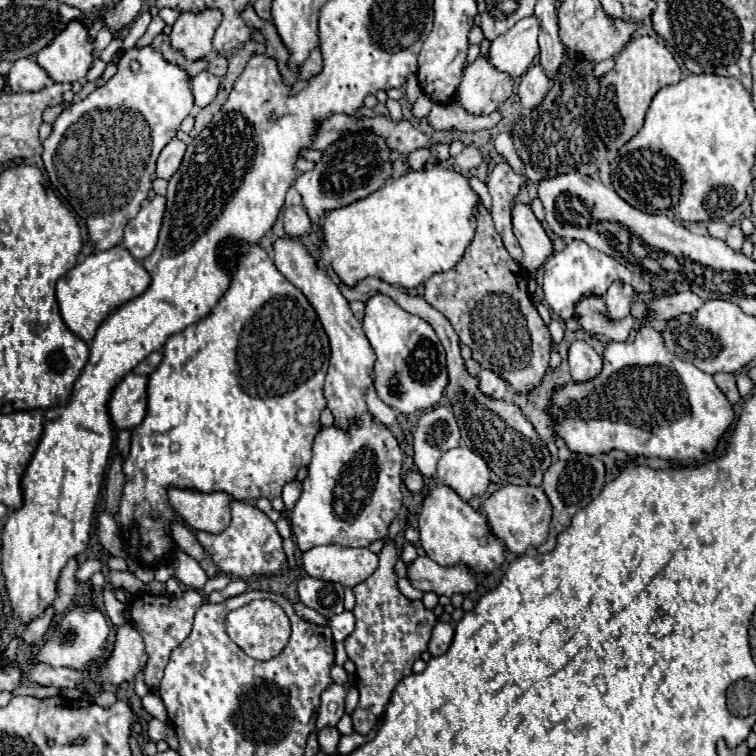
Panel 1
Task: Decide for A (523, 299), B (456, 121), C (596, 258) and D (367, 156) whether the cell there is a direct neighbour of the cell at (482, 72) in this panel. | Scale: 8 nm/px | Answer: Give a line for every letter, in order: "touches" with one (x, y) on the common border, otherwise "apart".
A: apart
B: touches (471, 113)
C: apart
D: apart

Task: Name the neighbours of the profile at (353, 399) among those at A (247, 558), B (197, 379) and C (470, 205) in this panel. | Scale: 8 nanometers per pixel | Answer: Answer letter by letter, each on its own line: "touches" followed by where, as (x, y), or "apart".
A: apart
B: touches (317, 316)
C: touches (327, 268)

